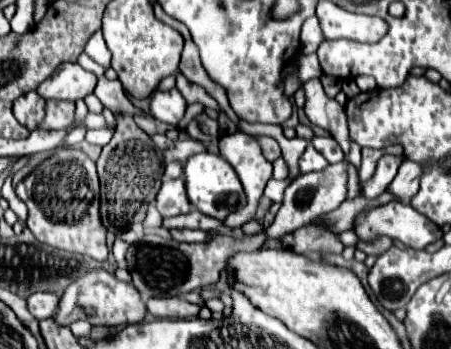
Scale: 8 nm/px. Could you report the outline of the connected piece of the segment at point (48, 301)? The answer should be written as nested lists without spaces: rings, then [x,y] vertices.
[[[33,293],[27,299],[27,303],[29,303],[31,313],[41,321],[41,319],[49,319],[55,315],[59,307],[59,297],[55,293]]]

